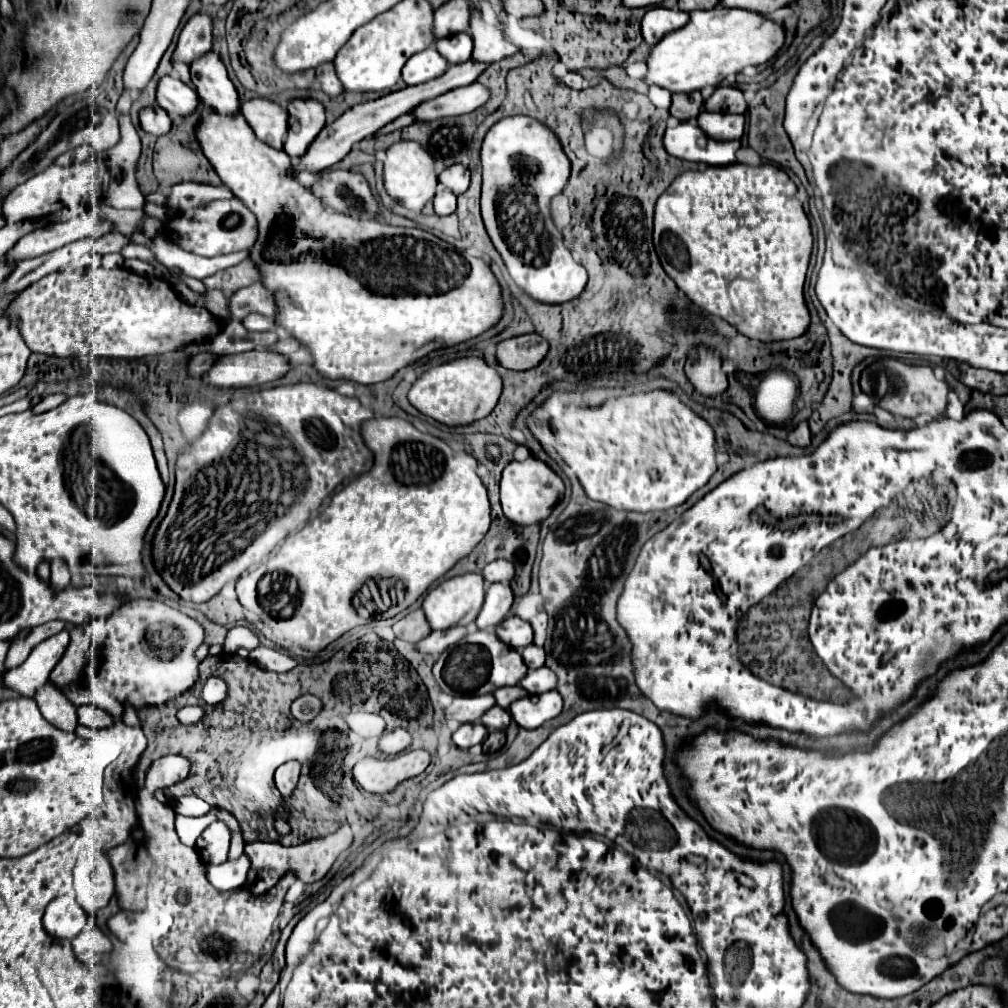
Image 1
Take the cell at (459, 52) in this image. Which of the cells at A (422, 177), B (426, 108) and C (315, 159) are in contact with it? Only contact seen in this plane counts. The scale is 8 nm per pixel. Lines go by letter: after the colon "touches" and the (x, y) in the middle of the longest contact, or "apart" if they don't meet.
A: apart
B: apart
C: touches (461, 62)

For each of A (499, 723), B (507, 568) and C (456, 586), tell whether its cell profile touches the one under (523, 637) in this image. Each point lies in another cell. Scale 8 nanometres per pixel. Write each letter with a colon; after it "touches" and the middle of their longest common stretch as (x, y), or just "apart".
A: apart
B: apart
C: apart

